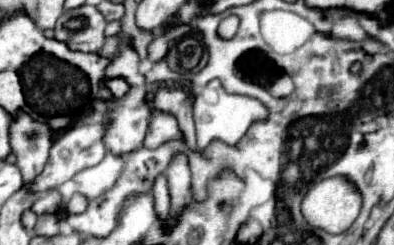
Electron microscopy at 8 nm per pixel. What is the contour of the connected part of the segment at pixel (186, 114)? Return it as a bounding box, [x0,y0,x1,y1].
[153,88,197,152]

